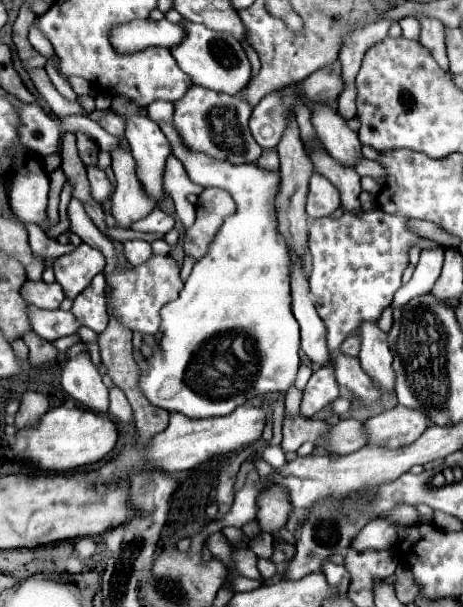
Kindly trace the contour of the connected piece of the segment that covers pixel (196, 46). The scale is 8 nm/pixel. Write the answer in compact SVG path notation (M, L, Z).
M185 19L179 25L185 27L185 39L177 47L171 47L171 55L175 57L177 65L193 79L195 85L227 95L237 95L251 79L251 65L241 43L225 31L213 31L205 25L195 25Z

